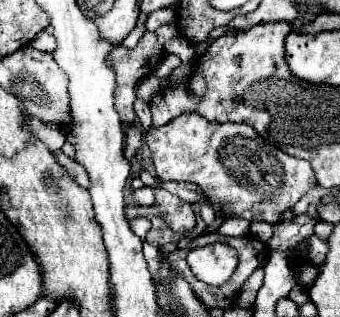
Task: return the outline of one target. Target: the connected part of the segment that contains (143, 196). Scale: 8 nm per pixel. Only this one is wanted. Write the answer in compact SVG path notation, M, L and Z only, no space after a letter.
M143 187L143 189L133 191L133 201L131 203L135 203L135 205L153 205L155 203L153 189L151 187Z

